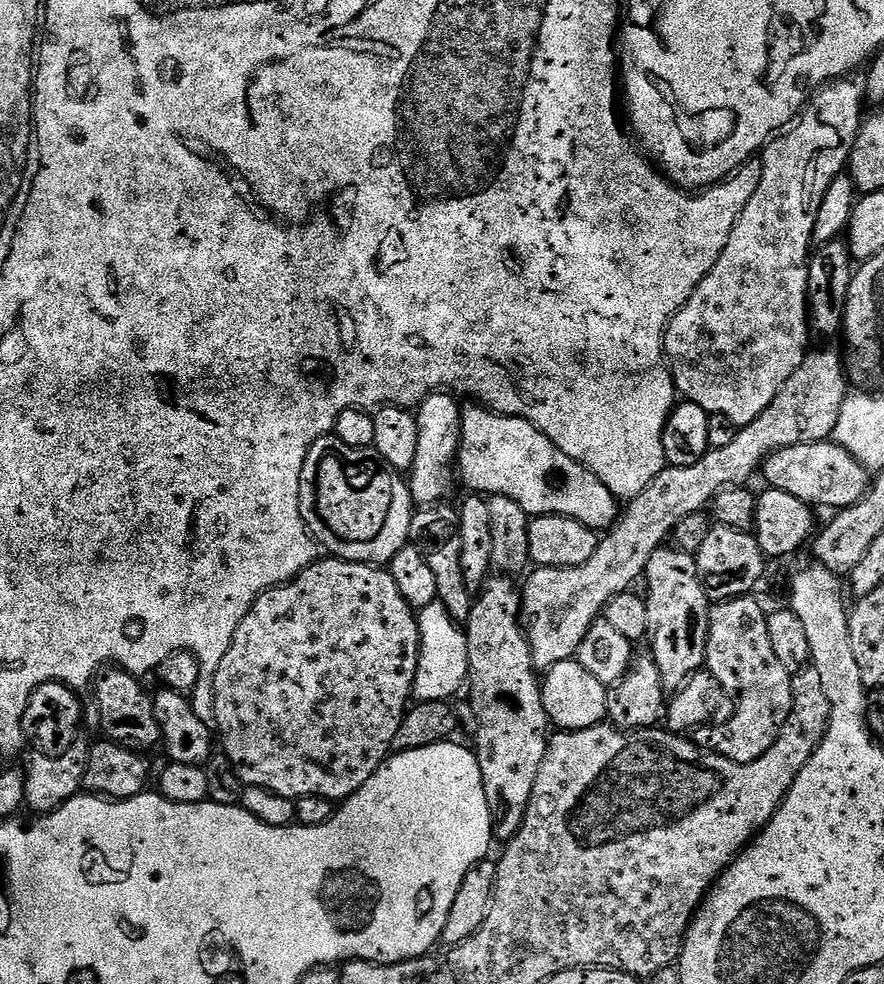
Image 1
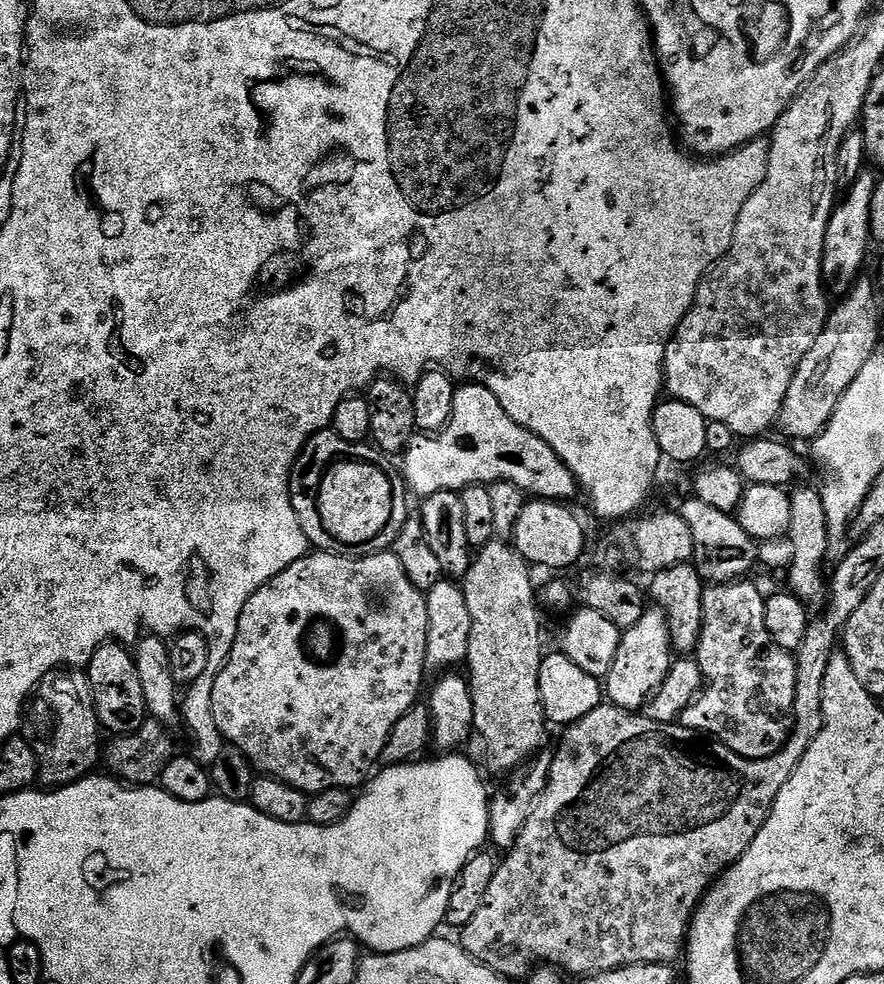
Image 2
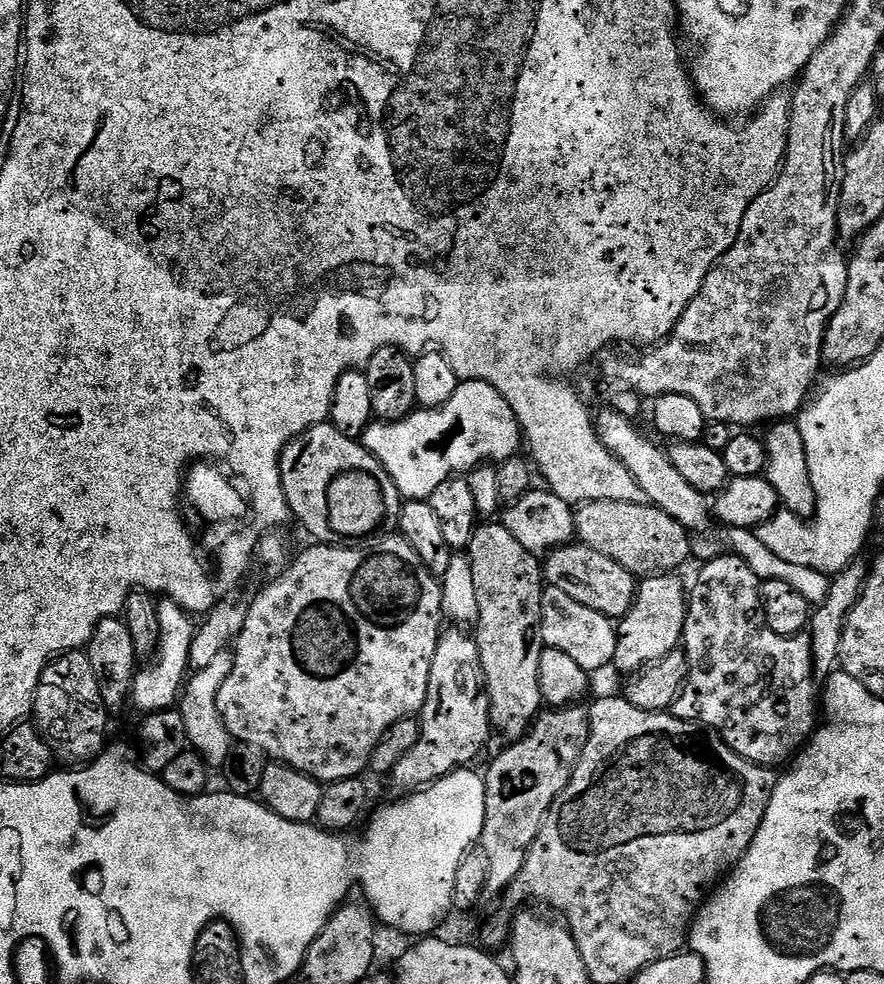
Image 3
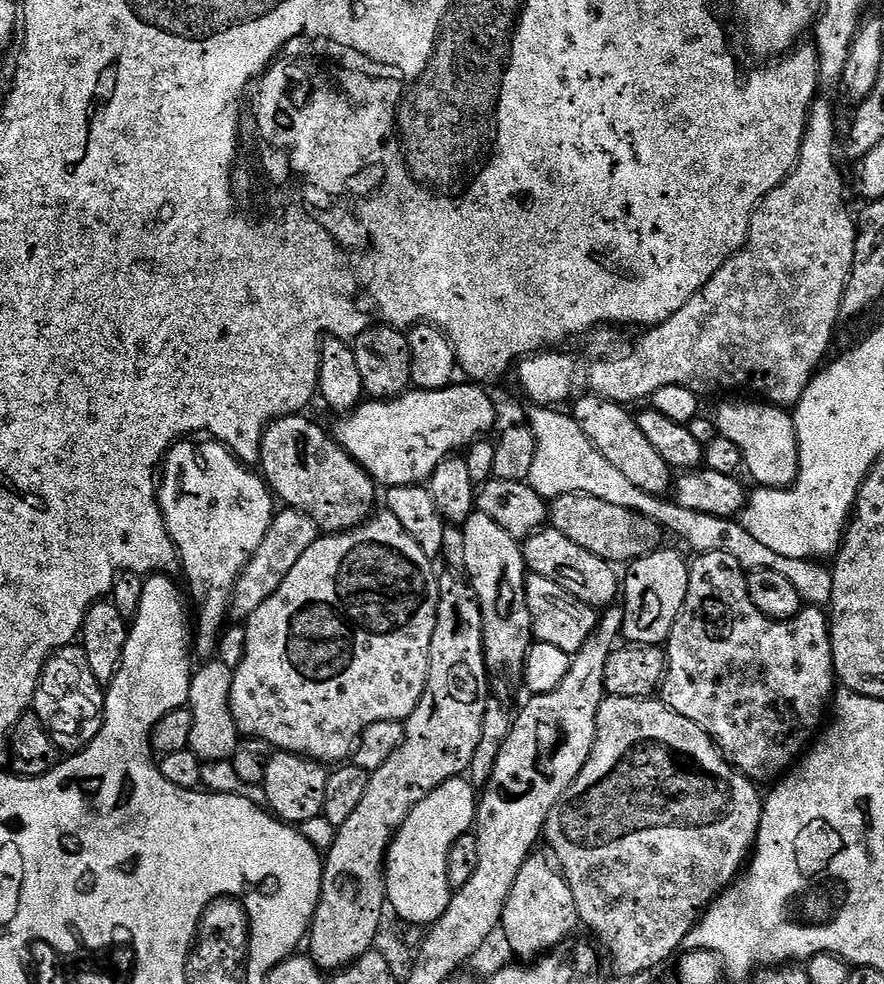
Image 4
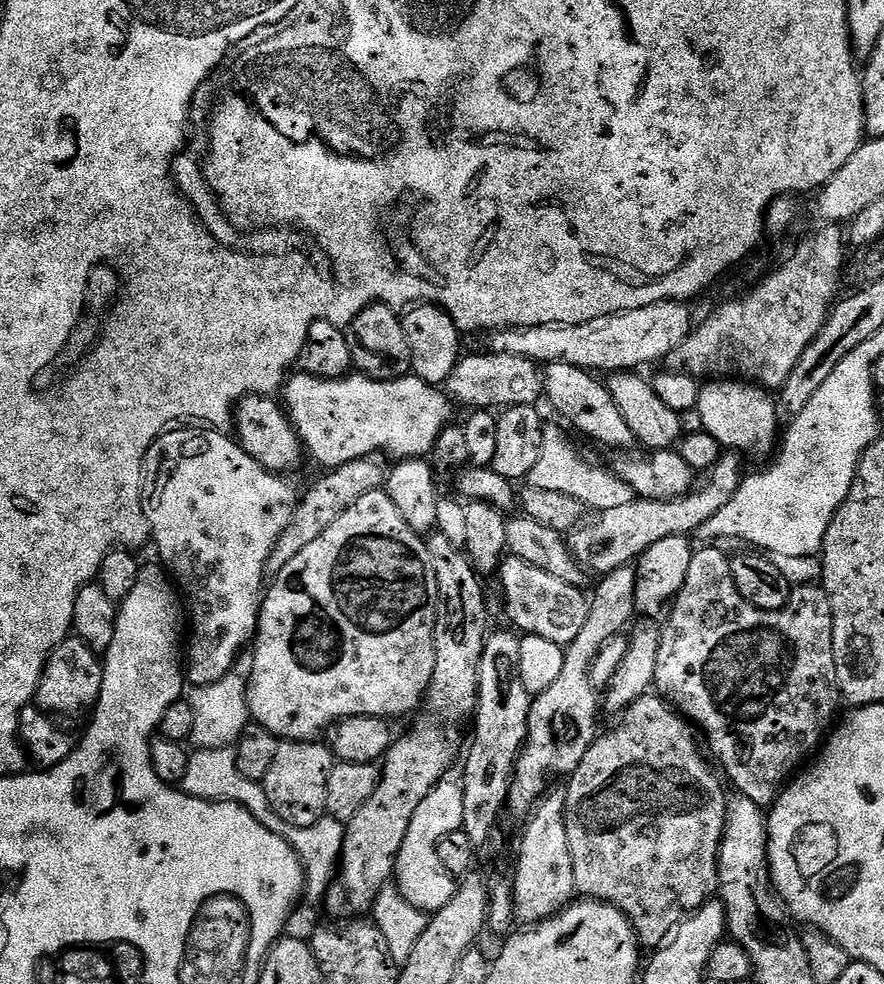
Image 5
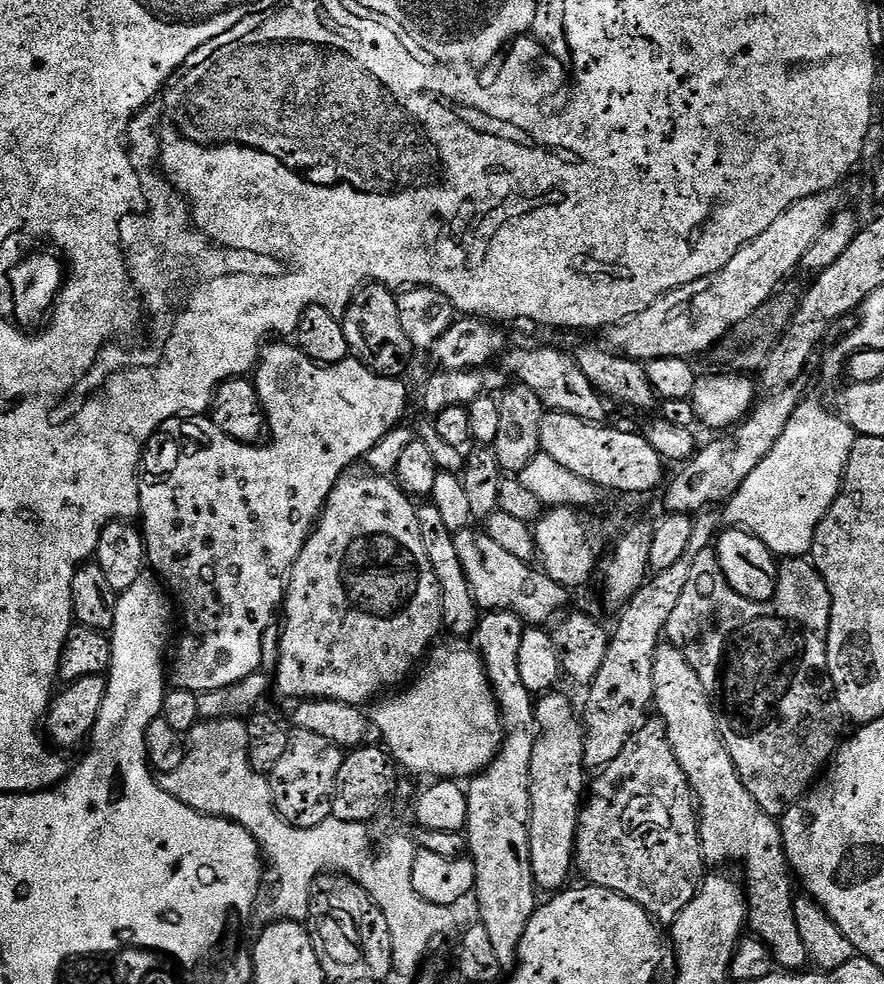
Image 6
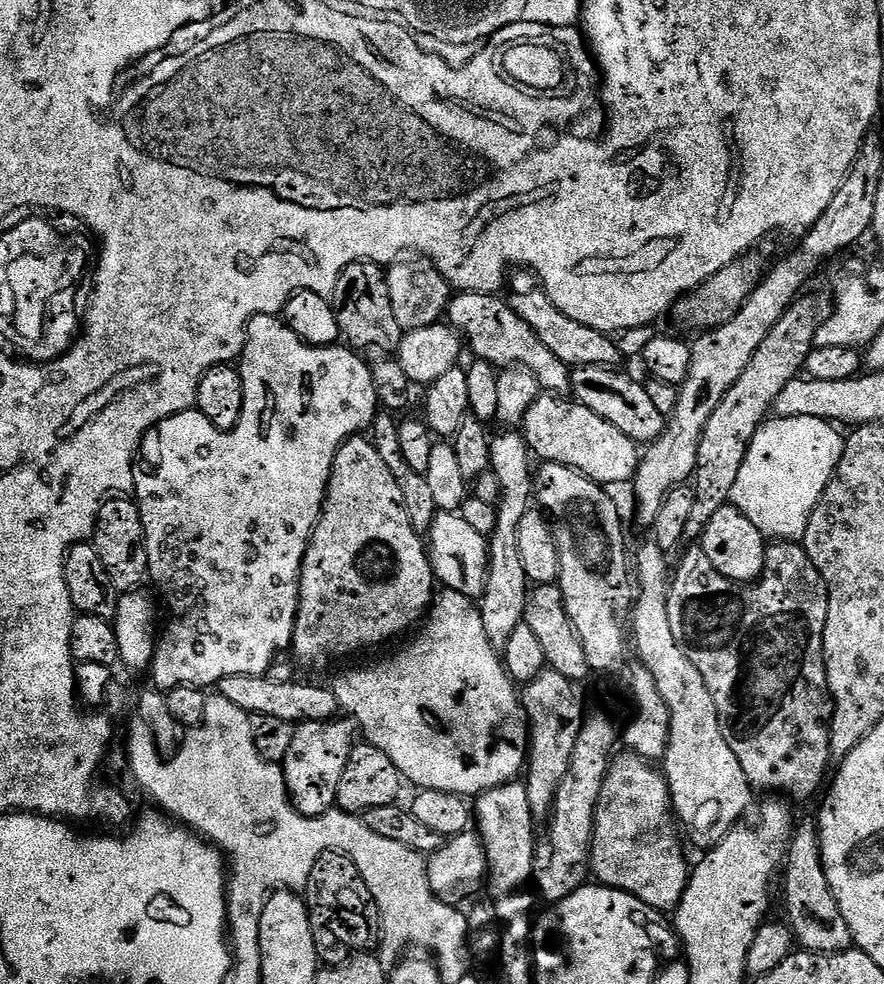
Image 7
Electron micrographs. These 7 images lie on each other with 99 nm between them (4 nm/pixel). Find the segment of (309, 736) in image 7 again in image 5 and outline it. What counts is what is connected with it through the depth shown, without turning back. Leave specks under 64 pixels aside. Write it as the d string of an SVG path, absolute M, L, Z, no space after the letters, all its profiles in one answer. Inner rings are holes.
M286 740L278 746L278 754L262 781L264 793L274 814L285 824L309 828L325 819L326 790L330 790L330 774L338 761L327 743L311 740Z

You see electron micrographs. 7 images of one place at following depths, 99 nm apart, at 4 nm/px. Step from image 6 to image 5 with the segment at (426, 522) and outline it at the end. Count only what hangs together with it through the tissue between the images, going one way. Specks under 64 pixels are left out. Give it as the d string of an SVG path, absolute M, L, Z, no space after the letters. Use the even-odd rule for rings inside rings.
M438 530L433 531L426 540L428 546L428 553L430 554L430 562L434 562L434 574L438 578L438 594L440 595L440 601L438 602L438 614L436 615L436 665L434 666L434 678L432 684L428 688L428 695L426 697L426 709L428 708L429 716L413 730L409 736L404 736L395 741L388 755L384 757L382 761L382 771L380 774L380 781L378 782L378 790L374 792L374 798L370 798L370 802L366 802L366 806L354 814L352 820L347 821L346 831L344 833L344 849L340 855L340 866L338 869L338 875L333 880L332 885L328 888L328 891L324 894L322 901L323 907L328 907L328 912L340 922L351 921L353 918L364 918L369 915L375 909L376 900L380 896L380 892L386 887L386 885L393 879L396 870L396 859L398 854L402 850L402 842L406 842L406 830L410 830L410 818L414 818L414 810L418 810L418 806L422 806L422 802L429 796L429 794L436 789L437 784L441 783L445 779L444 776L452 768L452 763L456 760L456 751L459 750L460 744L460 732L455 728L455 724L459 722L463 716L471 717L476 711L476 695L478 694L478 666L480 665L480 659L482 658L482 650L484 649L484 640L487 638L490 625L488 625L488 604L484 601L484 588L480 585L481 577L476 571L476 567L472 565L471 559L465 551L465 549L454 546L454 542L450 542L450 538L446 538L446 534L442 534Z

